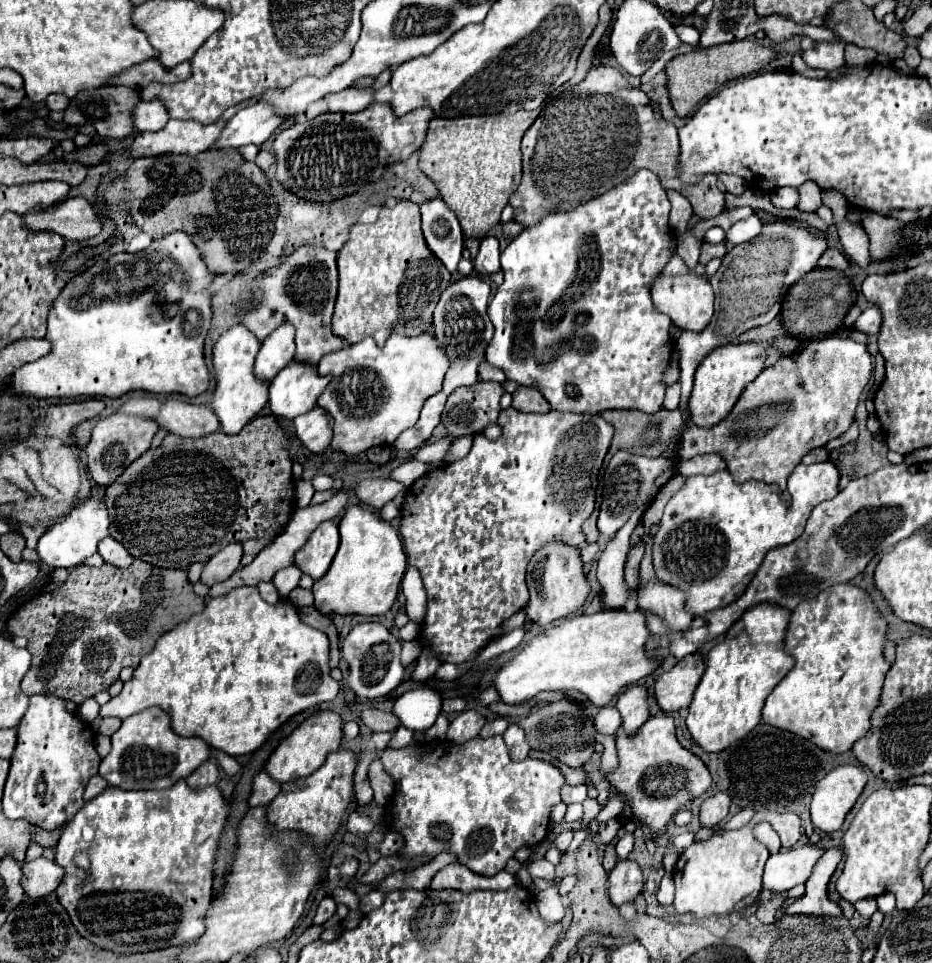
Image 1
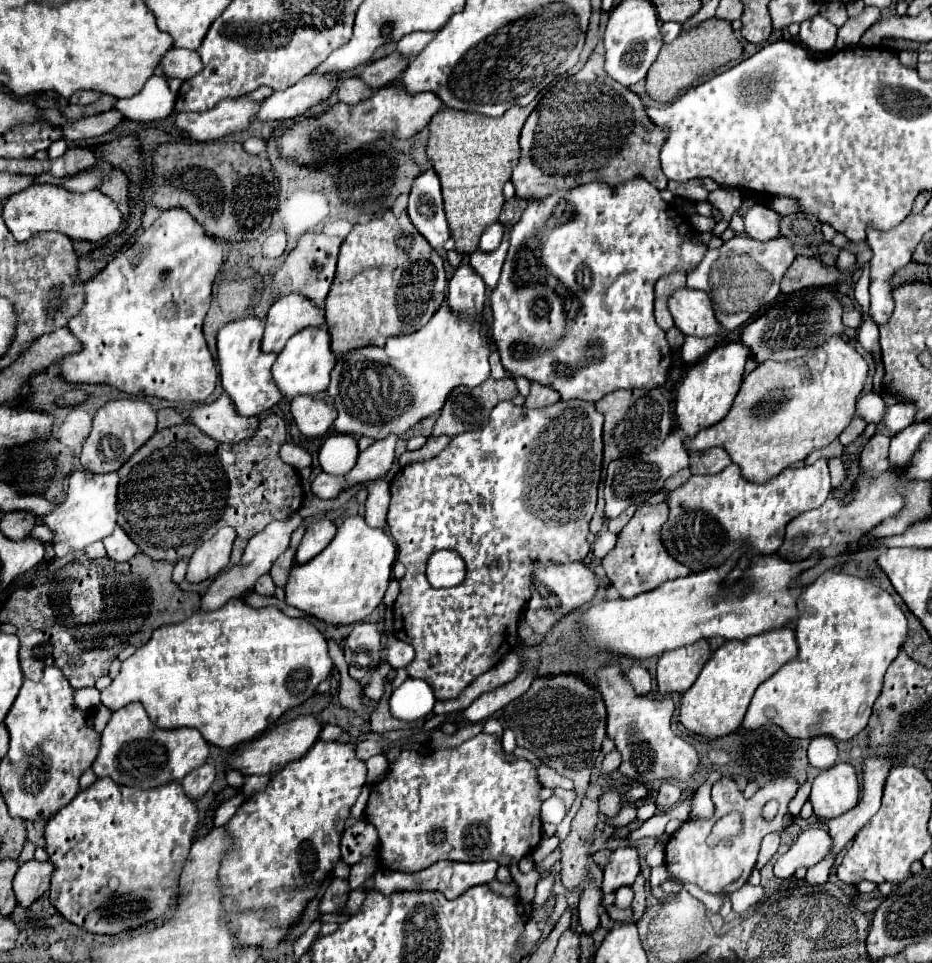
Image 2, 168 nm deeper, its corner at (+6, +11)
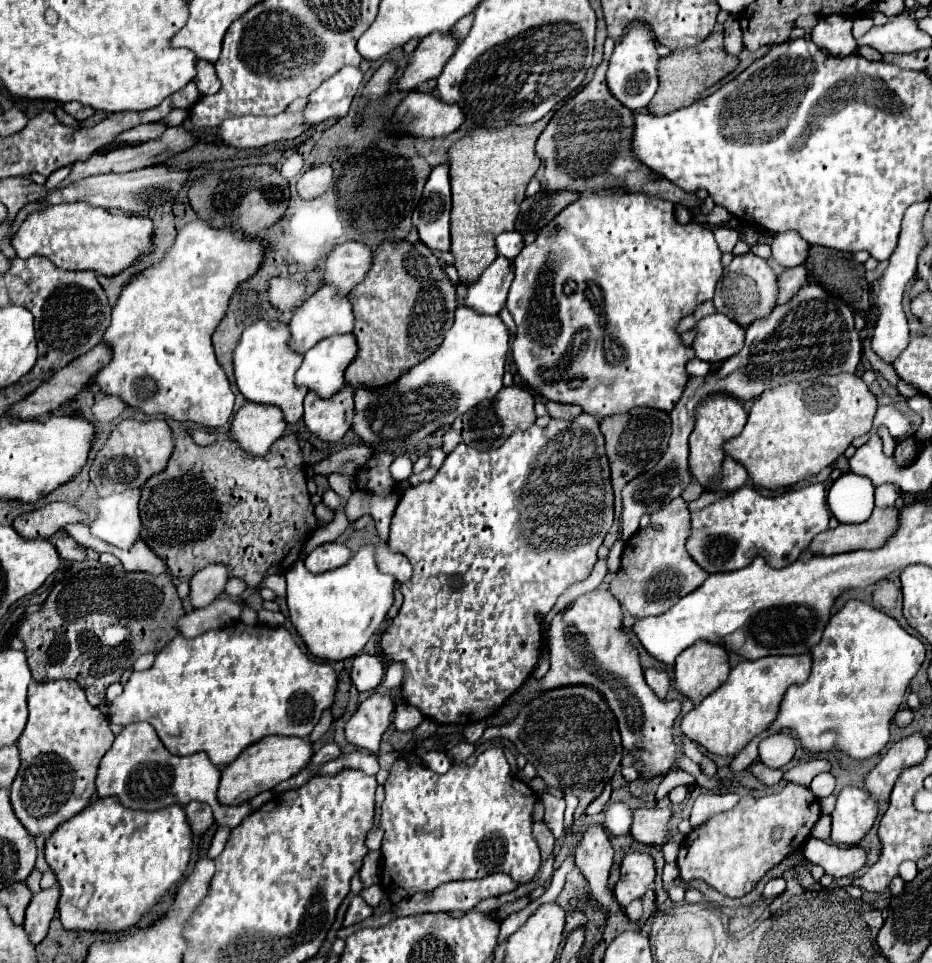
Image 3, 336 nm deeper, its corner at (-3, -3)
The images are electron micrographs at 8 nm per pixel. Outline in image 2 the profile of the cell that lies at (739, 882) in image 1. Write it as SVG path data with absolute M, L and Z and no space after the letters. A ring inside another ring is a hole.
M722 778L712 786L712 802L714 802L714 816L708 820L686 820L668 840L666 844L666 868L672 874L674 880L678 882L694 882L698 884L704 892L712 892L712 894L730 894L738 888L742 888L756 864L758 858L758 850L760 850L760 842L766 834L770 832L778 832L782 830L782 820L784 814L788 812L788 802L794 798L798 790L798 782L794 782L794 778L776 778L774 782L768 782L766 786L762 786L750 800L746 800L742 796L742 792L738 790L734 780ZM768 800L778 800L780 802L780 810L776 814L776 818L772 822L766 822L762 818L762 808ZM730 810L736 810L742 814L744 818L744 832L736 838L730 838L728 842L722 842L714 848L708 848L706 844L706 836L710 834L712 826Z

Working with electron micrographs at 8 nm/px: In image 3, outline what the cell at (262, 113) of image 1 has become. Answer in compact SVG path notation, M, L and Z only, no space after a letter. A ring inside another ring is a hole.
M355 66L341 68L335 76L325 80L317 90L309 94L309 102L303 110L305 124L315 126L329 118L343 118L349 112L361 82L363 74Z

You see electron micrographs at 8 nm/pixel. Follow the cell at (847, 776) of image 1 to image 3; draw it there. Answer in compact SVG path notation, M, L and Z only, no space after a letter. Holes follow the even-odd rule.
M843 786L837 794L835 810L831 812L831 840L835 844L855 846L869 832L875 816L877 804L875 800L871 800L869 792L855 786Z

